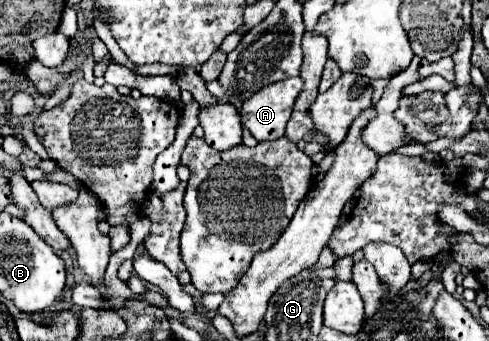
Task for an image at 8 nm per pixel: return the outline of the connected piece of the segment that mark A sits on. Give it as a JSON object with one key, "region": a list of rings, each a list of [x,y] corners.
{"region":[[[288,78],[278,84],[270,84],[260,92],[244,100],[242,124],[252,132],[258,142],[276,140],[284,136],[292,106],[302,92],[304,82],[300,78]]]}

